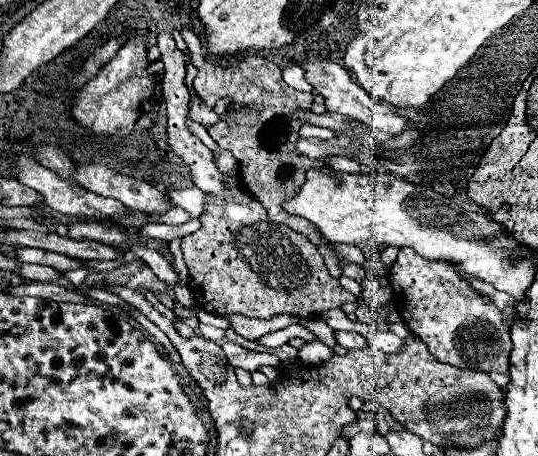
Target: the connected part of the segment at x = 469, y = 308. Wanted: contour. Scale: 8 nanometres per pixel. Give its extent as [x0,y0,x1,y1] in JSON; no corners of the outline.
[388,248,514,374]

